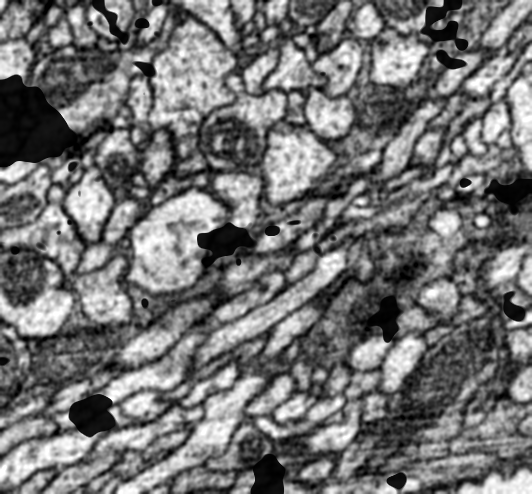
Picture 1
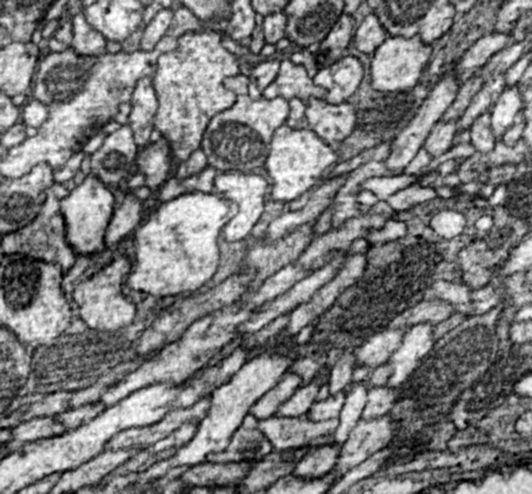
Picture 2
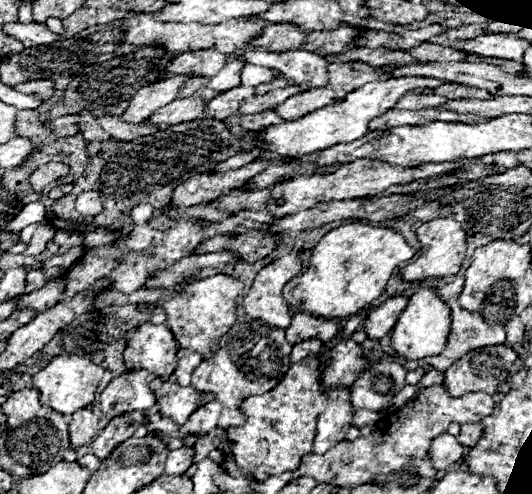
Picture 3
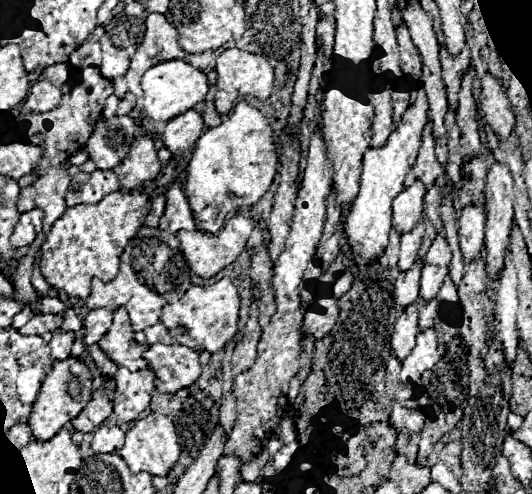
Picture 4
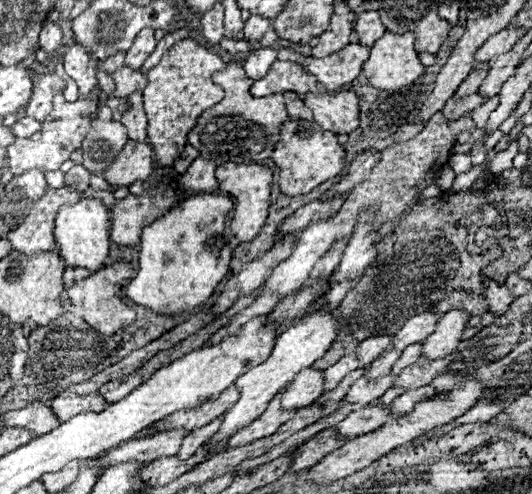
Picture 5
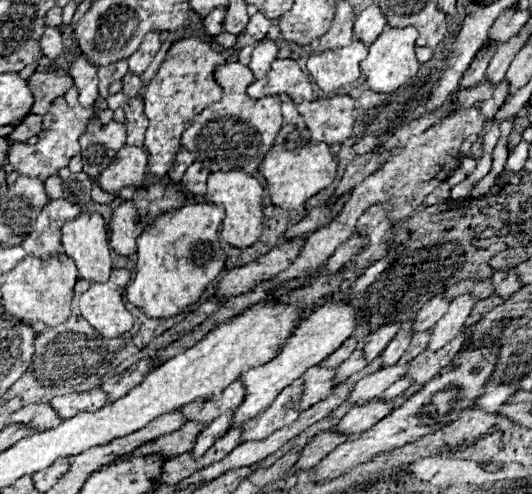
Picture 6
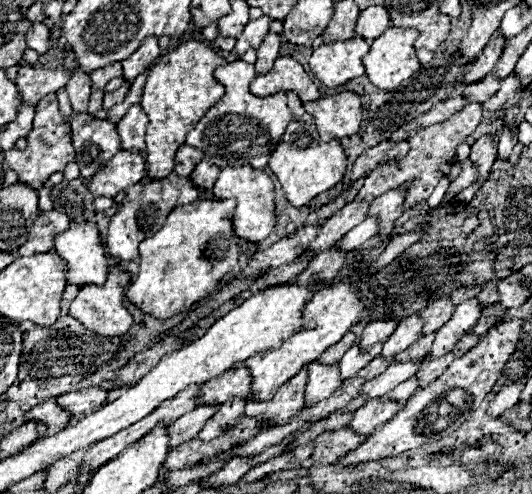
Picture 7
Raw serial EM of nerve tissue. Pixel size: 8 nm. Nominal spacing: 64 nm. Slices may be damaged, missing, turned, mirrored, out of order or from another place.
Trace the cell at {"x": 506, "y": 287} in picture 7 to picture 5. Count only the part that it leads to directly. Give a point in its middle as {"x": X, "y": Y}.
{"x": 498, "y": 298}

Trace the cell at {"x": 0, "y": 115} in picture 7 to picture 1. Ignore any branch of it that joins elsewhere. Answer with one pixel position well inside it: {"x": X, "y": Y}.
{"x": 8, "y": 64}

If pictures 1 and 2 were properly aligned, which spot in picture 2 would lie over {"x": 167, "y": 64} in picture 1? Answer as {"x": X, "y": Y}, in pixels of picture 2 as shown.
{"x": 172, "y": 64}

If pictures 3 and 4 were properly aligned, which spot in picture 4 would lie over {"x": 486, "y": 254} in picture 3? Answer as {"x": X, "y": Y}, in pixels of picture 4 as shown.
{"x": 233, "y": 32}

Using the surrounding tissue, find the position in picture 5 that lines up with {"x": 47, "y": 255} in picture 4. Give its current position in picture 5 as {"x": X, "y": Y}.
{"x": 173, "y": 51}

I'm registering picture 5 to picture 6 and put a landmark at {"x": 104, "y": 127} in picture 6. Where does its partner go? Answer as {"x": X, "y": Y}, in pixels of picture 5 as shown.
{"x": 103, "y": 124}

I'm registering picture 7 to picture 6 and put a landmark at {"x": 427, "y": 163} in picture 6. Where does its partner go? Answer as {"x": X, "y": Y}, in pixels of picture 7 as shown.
{"x": 426, "y": 161}

